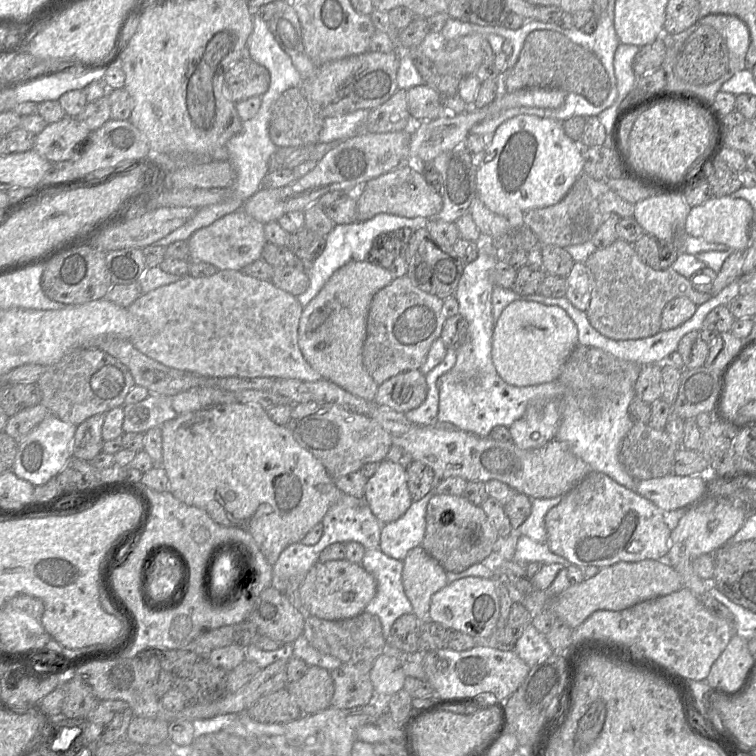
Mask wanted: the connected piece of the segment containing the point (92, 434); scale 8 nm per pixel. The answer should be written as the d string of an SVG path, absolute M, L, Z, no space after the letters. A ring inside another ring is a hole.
M96 414L76 426L72 440L72 457L90 461L102 452L102 425L105 414Z

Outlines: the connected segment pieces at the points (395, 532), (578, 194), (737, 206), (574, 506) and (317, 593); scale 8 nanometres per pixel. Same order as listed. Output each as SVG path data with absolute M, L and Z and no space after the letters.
M433 491L413 501L399 519L381 527L379 549L388 557L403 561L409 550L421 546L425 534L427 504Z
M582 173L558 203L524 211L523 220L524 225L535 233L541 246L556 245L565 248L591 240L601 224L611 215L633 217L634 204L621 198L606 182Z
M731 196L712 197L705 203L690 208L684 232L707 242L725 244L732 251L745 251L750 245L750 226L754 210L742 198Z
M591 471L575 487L562 496L558 505L545 515L547 545L549 549L579 567L607 567L618 562L665 560L670 549L669 517L650 500L640 496L604 473Z
M347 559L317 562L299 587L300 608L305 615L329 621L349 619L361 614L375 594L375 578L361 564Z

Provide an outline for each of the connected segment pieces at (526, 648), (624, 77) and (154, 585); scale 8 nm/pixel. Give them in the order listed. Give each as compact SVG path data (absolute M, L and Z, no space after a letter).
M532 624L525 628L514 651L529 667L543 662L554 653L546 635L538 632Z
M619 44L614 55L614 71L617 80L617 104L625 99L635 87L638 76L633 70L633 61L639 47L631 44Z
M162 553L152 564L148 579L152 600L163 602L172 596L182 579L181 568L174 557Z

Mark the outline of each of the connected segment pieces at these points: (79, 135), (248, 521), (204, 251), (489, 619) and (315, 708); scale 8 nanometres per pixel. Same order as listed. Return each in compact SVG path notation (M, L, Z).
M66 115L62 120L48 124L36 136L32 150L51 163L71 160L76 157L76 149L87 142L91 133L85 124Z
M257 403L212 405L197 411L180 414L164 422L160 429L162 434L162 460L160 465L166 471L170 493L187 505L205 510L216 523L226 527L236 527L249 533L272 566L287 546L300 542L315 525L321 523L330 506L343 495L323 464L297 443L286 425L280 426L274 423L267 415L266 409Z
M242 209L229 213L211 225L194 232L188 239L189 261L200 261L214 265L218 270L241 270L243 267L262 259L267 244L264 226Z
M465 577L448 583L432 595L428 619L448 630L472 636L476 643L486 643L499 618L500 603L496 592L496 581L479 577Z
M309 666L298 681L286 686L302 715L315 714L331 707L334 682L330 672L318 666Z

